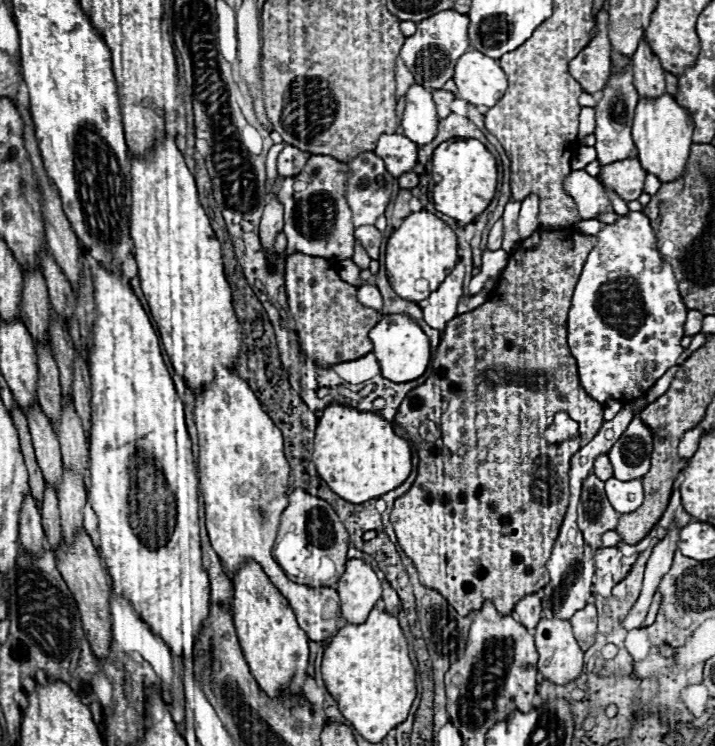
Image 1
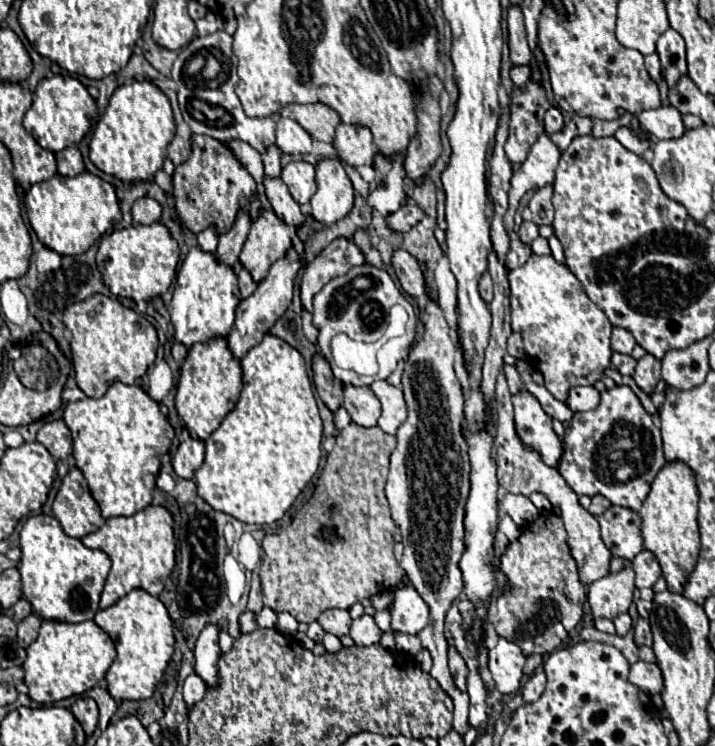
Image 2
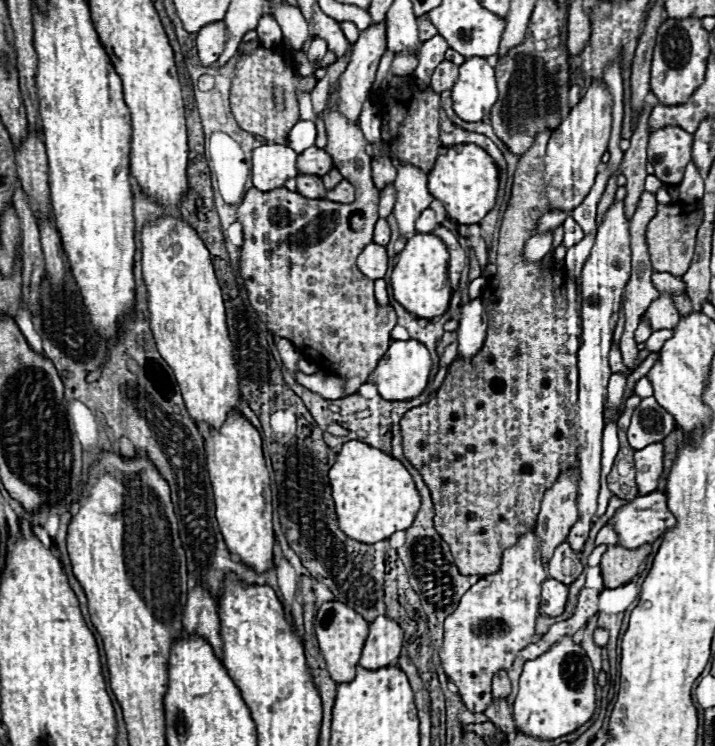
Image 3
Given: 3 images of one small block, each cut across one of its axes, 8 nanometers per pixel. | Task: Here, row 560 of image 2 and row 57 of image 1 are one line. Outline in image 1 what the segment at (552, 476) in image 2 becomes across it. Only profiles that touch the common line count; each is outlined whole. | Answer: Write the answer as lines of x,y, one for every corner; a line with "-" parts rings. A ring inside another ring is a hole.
606,10
598,12
598,36
570,62
570,74
582,84
584,92
598,94
610,78
610,40
606,36

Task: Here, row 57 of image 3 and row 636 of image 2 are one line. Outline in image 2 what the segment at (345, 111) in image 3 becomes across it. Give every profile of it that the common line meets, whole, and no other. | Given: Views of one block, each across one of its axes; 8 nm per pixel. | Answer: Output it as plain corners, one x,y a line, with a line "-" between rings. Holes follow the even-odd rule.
364,614
360,618
356,618
352,622
352,628
350,628
350,636
352,640
358,644
358,646
372,646
372,644
378,644
380,638
382,638
382,630
378,628
378,624
374,622
372,616

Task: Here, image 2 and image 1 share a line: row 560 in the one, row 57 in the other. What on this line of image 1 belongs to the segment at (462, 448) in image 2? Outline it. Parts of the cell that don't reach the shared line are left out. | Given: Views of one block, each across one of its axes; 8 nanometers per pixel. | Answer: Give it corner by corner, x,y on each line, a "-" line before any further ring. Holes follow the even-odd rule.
444,10
418,22
418,30
414,36
406,38
400,58
410,68
418,84
428,90
438,90
454,76
454,66
458,58
468,52
468,46
468,16
456,10

